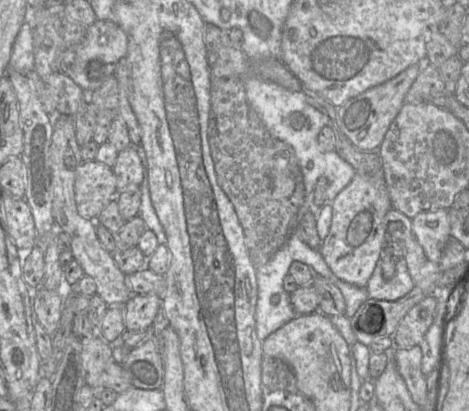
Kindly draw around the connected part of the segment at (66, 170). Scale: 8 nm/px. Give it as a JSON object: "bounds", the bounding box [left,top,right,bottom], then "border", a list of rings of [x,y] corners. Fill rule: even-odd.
{"bounds":[50,116,132,307],"border":[[[72,116],[53,117],[53,135],[50,146],[51,186],[53,190],[52,214],[56,226],[71,238],[71,252],[85,275],[91,277],[96,284],[96,294],[108,307],[123,307],[132,297],[125,285],[125,275],[117,267],[112,254],[107,252],[96,234],[95,220],[79,215],[75,202],[74,182],[76,172],[83,163],[81,147],[76,140],[75,126]]]}

